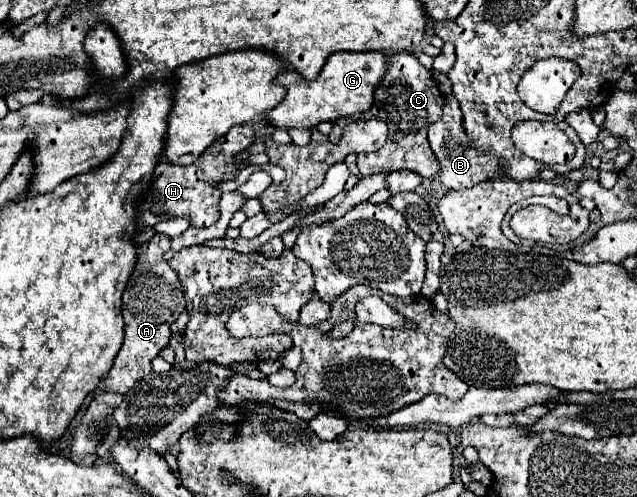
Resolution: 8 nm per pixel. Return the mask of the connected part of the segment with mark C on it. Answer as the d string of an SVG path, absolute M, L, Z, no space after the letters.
M396 52L388 62L388 70L384 78L378 82L374 92L374 106L370 114L374 118L382 118L388 128L388 140L382 150L370 154L358 154L356 166L362 176L372 176L388 170L410 170L420 174L422 178L434 178L440 172L436 156L430 150L426 130L432 122L436 122L444 108L444 96L432 78L432 72L426 70L414 54Z

